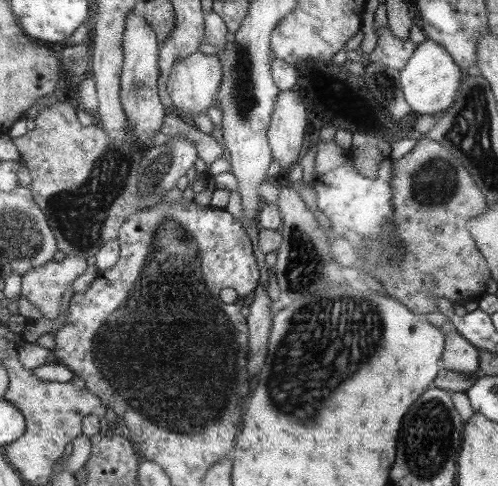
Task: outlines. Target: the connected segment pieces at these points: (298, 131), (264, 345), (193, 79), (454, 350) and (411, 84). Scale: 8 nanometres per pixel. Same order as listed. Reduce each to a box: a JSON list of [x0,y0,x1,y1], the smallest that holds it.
[[267,89,308,175],[248,282,273,376],[166,51,223,123],[442,328,480,374],[400,38,465,116]]

